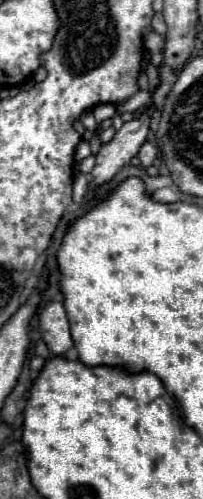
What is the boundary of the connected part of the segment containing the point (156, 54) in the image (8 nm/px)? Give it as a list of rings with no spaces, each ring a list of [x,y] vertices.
[[[151,31],[145,37],[145,49],[149,49],[153,53],[153,57],[151,57],[153,65],[159,65],[159,61],[161,61],[161,47],[163,47],[163,37],[157,35],[155,31]]]

